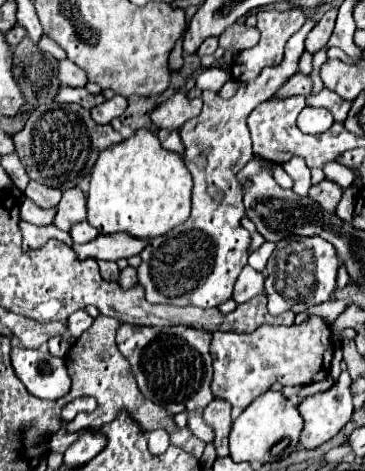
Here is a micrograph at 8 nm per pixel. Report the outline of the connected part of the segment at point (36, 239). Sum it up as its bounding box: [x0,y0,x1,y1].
[20,220,74,250]

